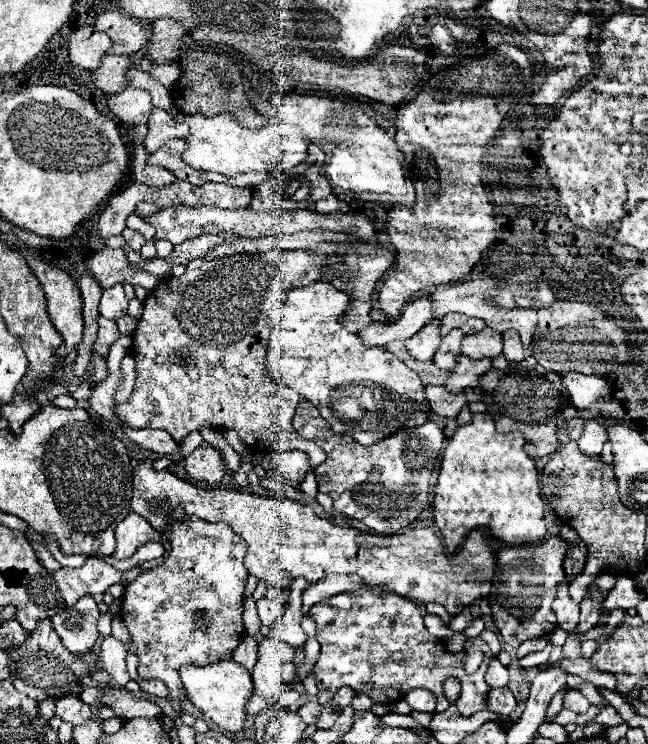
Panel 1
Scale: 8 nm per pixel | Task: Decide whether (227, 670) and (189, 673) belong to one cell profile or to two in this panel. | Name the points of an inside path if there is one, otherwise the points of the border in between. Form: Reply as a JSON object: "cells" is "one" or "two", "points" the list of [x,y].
{"cells":"one","points":[[210,677]]}

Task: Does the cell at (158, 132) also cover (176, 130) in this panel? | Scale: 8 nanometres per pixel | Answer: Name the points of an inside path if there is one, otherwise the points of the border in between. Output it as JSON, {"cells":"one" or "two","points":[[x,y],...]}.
{"cells":"one","points":[[166,132]]}

